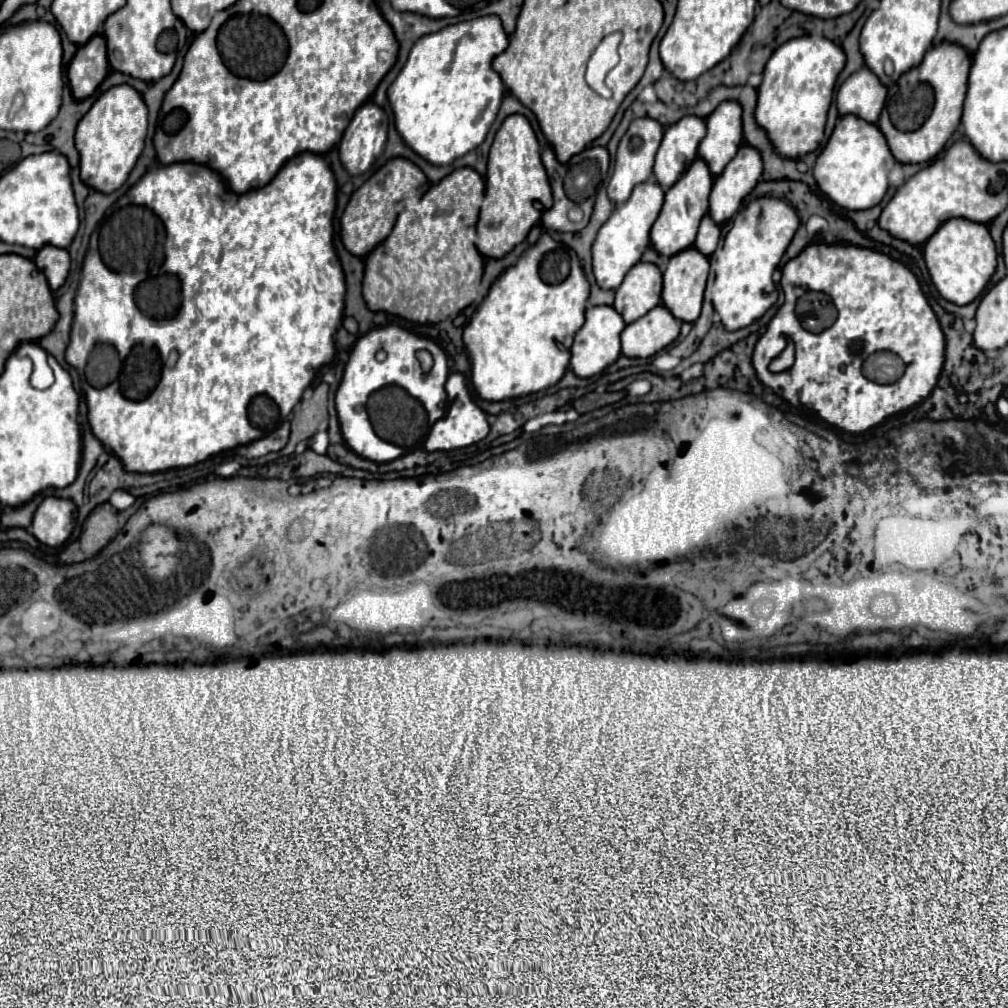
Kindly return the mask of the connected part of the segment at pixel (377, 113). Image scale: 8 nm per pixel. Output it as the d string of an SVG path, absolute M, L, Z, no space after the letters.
M365 103L353 115L343 133L339 155L351 175L365 173L381 155L387 141L387 117L375 103Z

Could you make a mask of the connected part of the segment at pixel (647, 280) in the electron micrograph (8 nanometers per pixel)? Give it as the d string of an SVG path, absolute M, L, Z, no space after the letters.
M637 263L625 275L617 289L613 307L623 315L625 323L633 323L661 303L661 271L655 263Z

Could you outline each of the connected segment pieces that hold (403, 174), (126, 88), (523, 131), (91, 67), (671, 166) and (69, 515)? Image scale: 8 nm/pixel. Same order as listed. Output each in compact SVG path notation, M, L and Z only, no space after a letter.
M403 157L389 159L377 173L373 173L351 195L345 207L345 213L341 217L341 239L343 239L345 249L357 257L369 255L391 233L395 215L397 215L395 207L411 193L425 193L427 187L429 187L429 179L415 163Z
M123 83L99 95L93 107L79 121L74 137L77 151L81 155L81 179L85 181L85 185L101 193L111 193L119 189L127 181L137 157L143 151L145 135L147 105L137 89Z
M509 115L499 127L487 163L485 199L477 223L477 249L485 257L503 257L521 243L541 213L553 205L547 171L541 163L535 131L525 115Z
M95 35L77 49L67 69L73 97L75 99L89 97L97 89L97 85L105 79L107 71L109 71L109 63L107 63L105 39L101 35Z
M685 115L665 129L653 167L655 179L663 189L677 183L681 173L697 159L697 145L705 137L705 131L705 121L697 115Z
M51 495L39 503L33 515L31 533L41 543L49 547L59 547L69 539L75 527L75 519L77 519L77 505L69 499Z

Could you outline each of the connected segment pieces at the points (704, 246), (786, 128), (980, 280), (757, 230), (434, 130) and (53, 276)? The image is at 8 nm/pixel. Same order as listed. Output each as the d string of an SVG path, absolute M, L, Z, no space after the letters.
M707 213L703 219L701 219L701 227L699 227L699 233L697 233L697 239L695 239L695 249L701 249L701 253L705 253L707 257L717 249L717 243L719 243L719 237L721 237L721 229L719 225L711 219L711 215Z
M797 37L793 41L783 43L779 49L775 49L775 53L771 55L771 59L765 65L763 83L757 89L759 99L757 99L755 119L767 131L769 139L773 141L773 145L775 145L777 153L781 153L781 157L795 159L795 157L801 157L801 155L817 149L817 145L823 139L827 111L829 111L829 105L833 99L835 81L837 81L837 75L841 73L843 65L845 65L843 49L825 37Z
M963 217L945 221L925 243L925 263L939 295L955 305L967 305L987 287L997 267L997 249L987 225Z
M759 197L737 213L733 227L725 237L721 253L714 253L710 261L703 300L707 299L709 293L709 278L713 277L713 307L727 329L741 329L751 325L777 301L773 271L777 269L797 227L799 217L795 209L779 197Z
M485 15L457 25L449 25L437 33L429 33L413 45L409 59L397 79L391 83L387 97L395 113L395 127L403 141L433 165L449 165L457 157L469 153L483 143L491 123L497 117L503 99L503 81L493 71L491 61L503 53L509 37L497 15Z
M45 245L43 249L37 251L35 265L47 275L49 287L59 289L69 273L69 253L67 253L67 249L61 249L55 245Z

